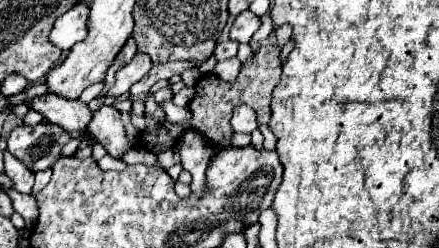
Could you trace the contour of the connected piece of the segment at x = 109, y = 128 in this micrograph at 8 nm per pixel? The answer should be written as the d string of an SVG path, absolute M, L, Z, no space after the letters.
M101 106L87 128L99 144L105 146L107 154L113 158L121 158L123 152L129 150L129 144L125 140L125 128L121 122L121 112L115 106Z

